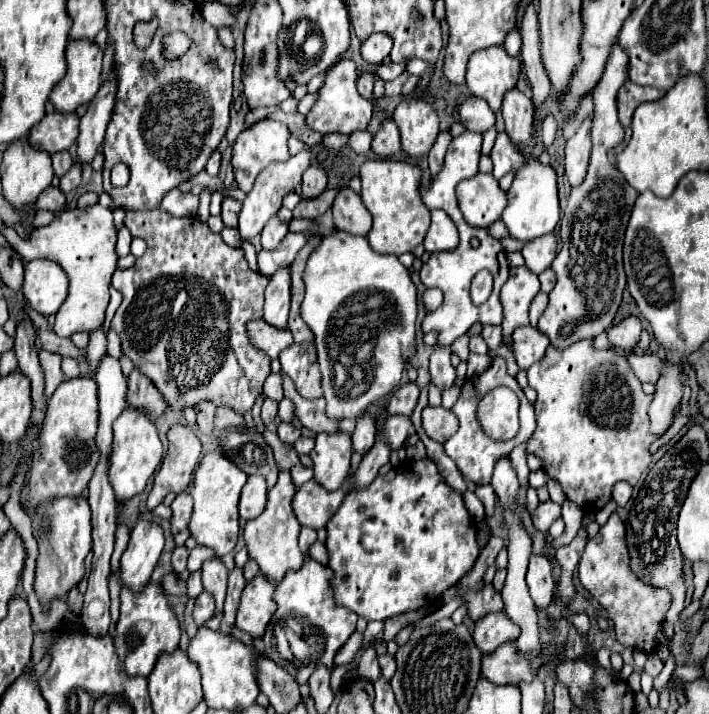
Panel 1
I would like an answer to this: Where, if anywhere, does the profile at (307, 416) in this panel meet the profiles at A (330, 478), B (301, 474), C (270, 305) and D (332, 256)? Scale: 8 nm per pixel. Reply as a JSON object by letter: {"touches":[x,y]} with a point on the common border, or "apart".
{"A":{"touches":[327,433]},"B":"apart","C":"apart","D":{"touches":[325,412]}}

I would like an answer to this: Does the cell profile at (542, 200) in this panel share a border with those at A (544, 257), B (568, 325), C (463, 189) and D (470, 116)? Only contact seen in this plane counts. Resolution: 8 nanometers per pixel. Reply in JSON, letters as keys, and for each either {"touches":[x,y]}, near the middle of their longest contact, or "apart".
{"A":{"touches":[538,237]},"B":{"touches":[560,215]},"C":{"touches":[505,206]},"D":"apart"}

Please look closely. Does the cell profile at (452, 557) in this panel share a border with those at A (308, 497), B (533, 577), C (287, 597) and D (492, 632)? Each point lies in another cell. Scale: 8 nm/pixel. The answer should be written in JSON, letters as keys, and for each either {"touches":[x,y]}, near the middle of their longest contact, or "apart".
{"A":{"touches":[337,509]},"B":"apart","C":{"touches":[332,594]},"D":"apart"}

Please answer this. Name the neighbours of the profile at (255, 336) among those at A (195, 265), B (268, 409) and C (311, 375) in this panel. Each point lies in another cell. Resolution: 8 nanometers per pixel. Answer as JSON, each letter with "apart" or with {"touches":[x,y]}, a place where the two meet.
{"A":{"touches":[251,342]},"B":"apart","C":{"touches":[283,349]}}

